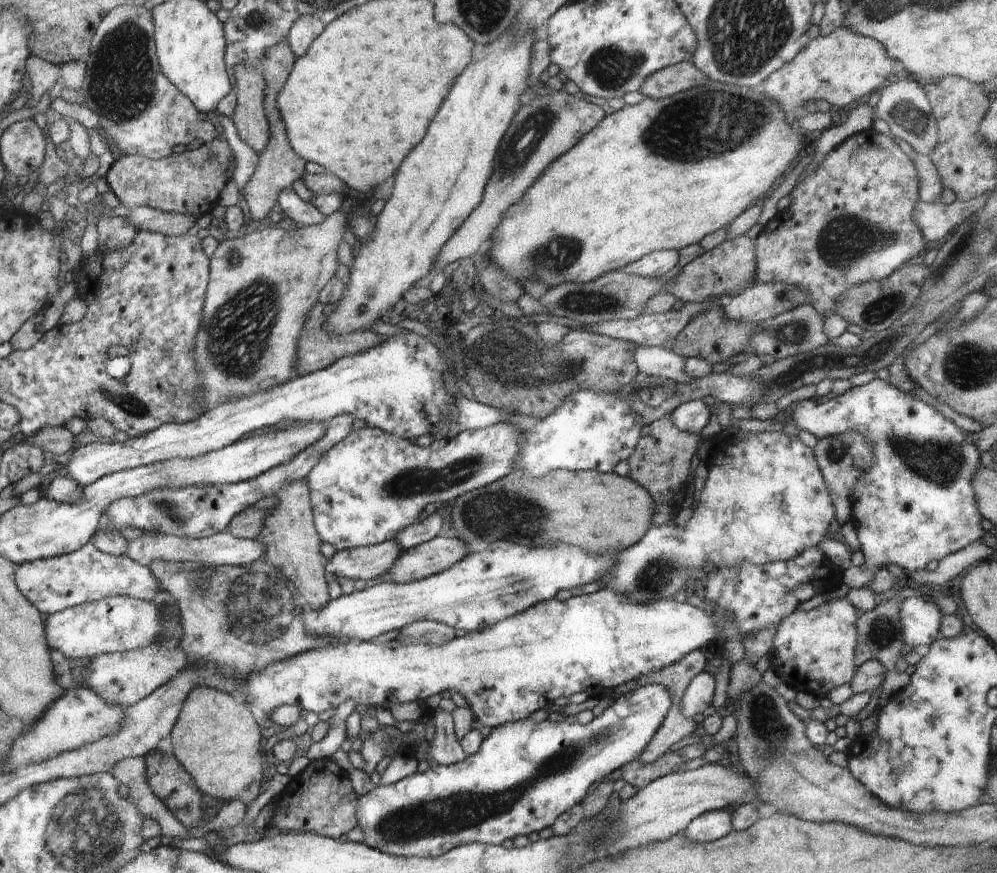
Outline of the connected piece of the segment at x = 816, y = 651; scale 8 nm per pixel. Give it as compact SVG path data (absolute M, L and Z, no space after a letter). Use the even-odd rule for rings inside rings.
M834 599L809 612L797 611L785 617L776 629L774 663L770 669L794 690L818 692L822 698L836 686L850 685L858 672L855 666L858 621L856 608L847 599Z

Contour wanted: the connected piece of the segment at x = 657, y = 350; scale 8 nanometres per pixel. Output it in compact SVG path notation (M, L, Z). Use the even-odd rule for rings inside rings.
M634 345L634 362L639 372L676 382L691 382L684 374L684 358L662 347Z

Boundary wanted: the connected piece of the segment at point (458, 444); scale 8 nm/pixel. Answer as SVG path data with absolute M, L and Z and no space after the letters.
M498 422L479 430L464 429L454 438L448 439L446 446L438 452L432 451L430 447L410 444L407 439L380 428L366 426L361 430L352 430L342 442L326 452L305 477L311 490L315 528L320 539L334 546L336 551L378 545L395 539L408 526L415 525L426 504L440 502L444 505L452 498L492 485L492 482L515 472L522 446L522 430L508 422Z

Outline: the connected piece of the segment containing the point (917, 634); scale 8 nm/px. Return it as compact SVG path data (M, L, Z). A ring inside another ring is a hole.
M921 595L907 597L900 604L900 624L904 636L904 646L913 649L920 646L931 646L939 637L942 629L942 614L936 604Z

